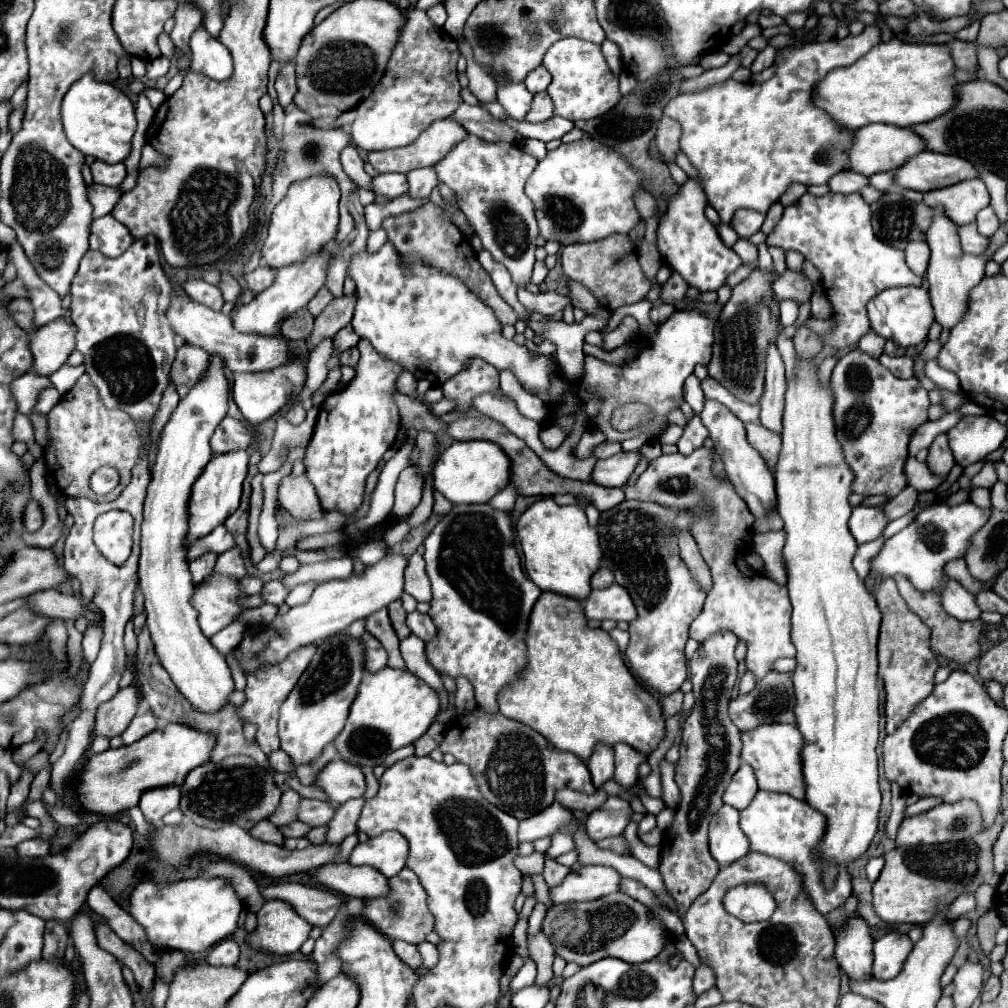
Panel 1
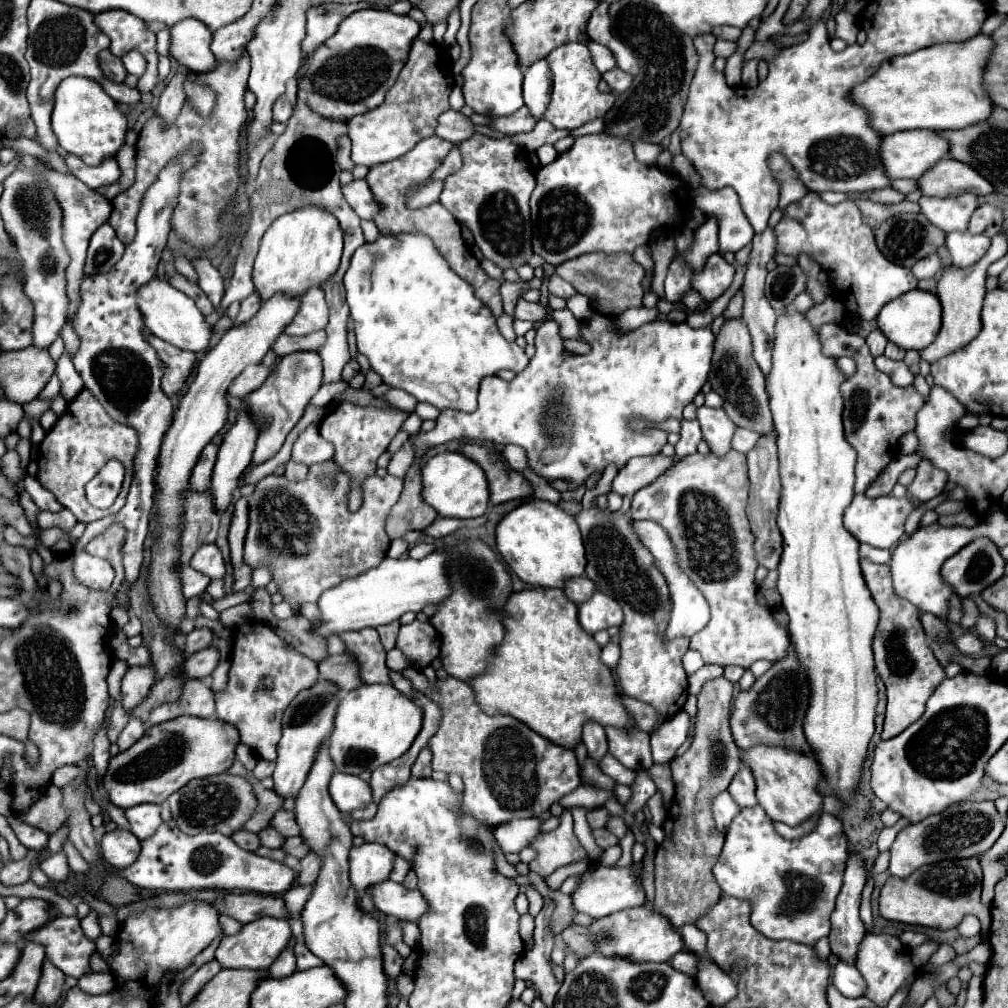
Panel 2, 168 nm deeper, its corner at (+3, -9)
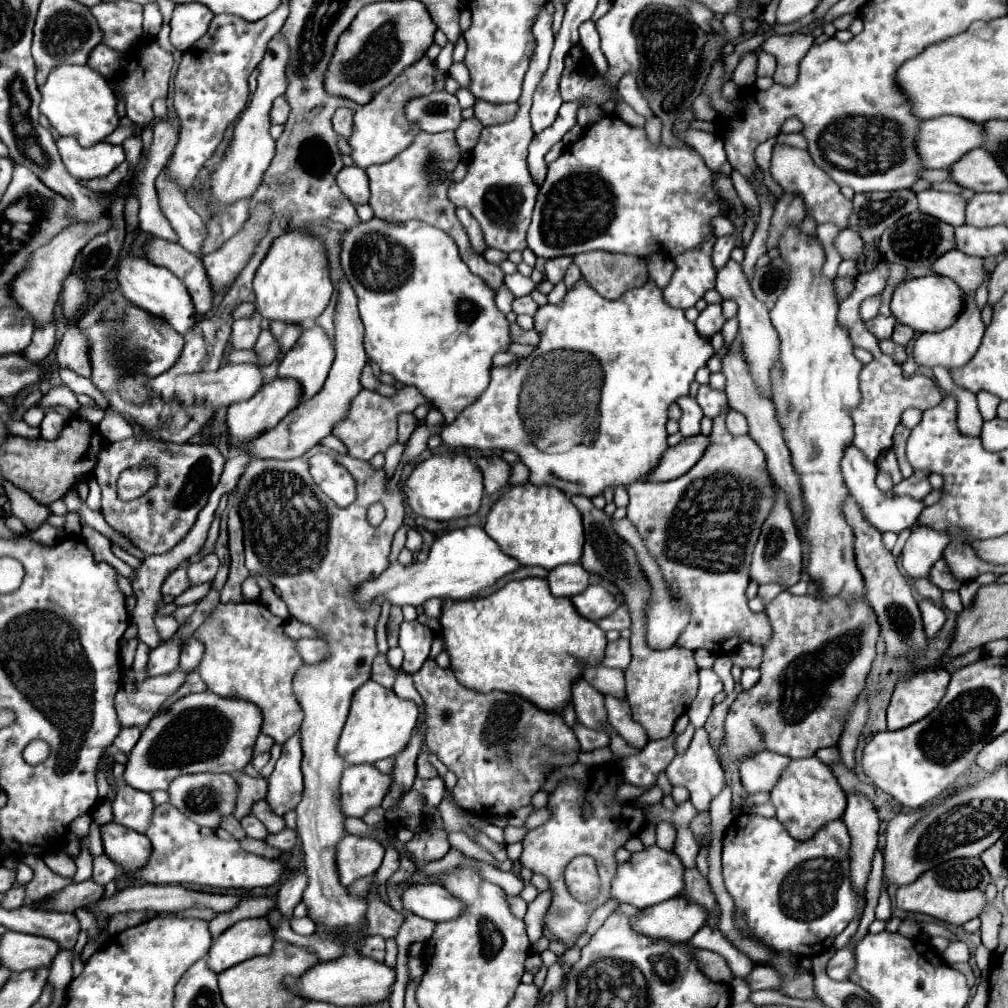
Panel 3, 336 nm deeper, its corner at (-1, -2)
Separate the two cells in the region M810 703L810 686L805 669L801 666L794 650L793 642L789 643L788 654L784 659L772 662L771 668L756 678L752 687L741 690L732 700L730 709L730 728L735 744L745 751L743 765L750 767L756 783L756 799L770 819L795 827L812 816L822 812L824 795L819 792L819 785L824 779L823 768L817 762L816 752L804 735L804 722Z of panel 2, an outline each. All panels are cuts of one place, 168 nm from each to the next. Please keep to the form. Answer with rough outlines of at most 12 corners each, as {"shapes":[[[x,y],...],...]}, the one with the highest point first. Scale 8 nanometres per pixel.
{"shapes":[[[784,659],[733,698],[743,751],[768,745],[816,756],[804,735],[809,678]],[[758,745],[744,752],[756,799],[795,827],[822,812],[816,756]]]}

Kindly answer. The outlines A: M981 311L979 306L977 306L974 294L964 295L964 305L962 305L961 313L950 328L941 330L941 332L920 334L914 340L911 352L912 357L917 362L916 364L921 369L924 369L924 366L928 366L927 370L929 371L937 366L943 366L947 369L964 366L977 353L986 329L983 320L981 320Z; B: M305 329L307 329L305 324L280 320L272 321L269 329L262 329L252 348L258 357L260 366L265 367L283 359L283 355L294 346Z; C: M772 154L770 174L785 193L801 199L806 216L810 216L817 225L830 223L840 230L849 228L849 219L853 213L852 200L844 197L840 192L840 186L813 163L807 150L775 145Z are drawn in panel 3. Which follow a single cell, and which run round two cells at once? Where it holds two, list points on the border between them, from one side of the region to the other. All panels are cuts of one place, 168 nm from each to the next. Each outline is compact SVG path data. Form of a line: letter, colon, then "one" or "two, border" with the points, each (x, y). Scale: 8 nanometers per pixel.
A: one
B: two, border (269, 329), (280, 345), (281, 353), (279, 358)
C: one

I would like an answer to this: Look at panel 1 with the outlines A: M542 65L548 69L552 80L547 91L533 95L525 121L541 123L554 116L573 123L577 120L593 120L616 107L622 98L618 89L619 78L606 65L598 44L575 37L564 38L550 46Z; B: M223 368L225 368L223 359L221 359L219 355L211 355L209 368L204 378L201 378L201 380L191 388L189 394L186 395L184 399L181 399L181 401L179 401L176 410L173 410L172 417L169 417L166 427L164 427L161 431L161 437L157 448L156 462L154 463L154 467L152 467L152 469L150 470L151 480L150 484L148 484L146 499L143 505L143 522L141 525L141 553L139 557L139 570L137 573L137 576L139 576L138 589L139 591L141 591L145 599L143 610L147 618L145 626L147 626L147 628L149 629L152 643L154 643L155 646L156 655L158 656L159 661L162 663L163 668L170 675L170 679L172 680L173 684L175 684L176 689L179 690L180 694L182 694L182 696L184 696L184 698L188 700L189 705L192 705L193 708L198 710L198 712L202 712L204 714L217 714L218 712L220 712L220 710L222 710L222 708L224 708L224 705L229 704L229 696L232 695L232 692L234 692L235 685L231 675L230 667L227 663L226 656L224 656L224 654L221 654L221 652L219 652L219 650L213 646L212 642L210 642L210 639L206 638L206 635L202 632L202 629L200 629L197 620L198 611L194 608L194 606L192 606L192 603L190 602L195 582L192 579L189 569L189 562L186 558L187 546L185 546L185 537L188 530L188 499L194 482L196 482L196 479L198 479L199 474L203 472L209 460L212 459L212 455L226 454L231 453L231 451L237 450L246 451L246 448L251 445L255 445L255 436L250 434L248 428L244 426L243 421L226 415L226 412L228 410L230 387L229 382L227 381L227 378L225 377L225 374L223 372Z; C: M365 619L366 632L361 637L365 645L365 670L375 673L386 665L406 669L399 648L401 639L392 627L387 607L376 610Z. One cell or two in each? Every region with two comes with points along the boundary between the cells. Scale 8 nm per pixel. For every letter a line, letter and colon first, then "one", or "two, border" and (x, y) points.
A: two, border (547, 91), (552, 101), (553, 113), (555, 115)
B: two, border (227, 415), (217, 424), (209, 439), (209, 446), (213, 454)
C: two, border (366, 631), (374, 636), (385, 650), (387, 664)

